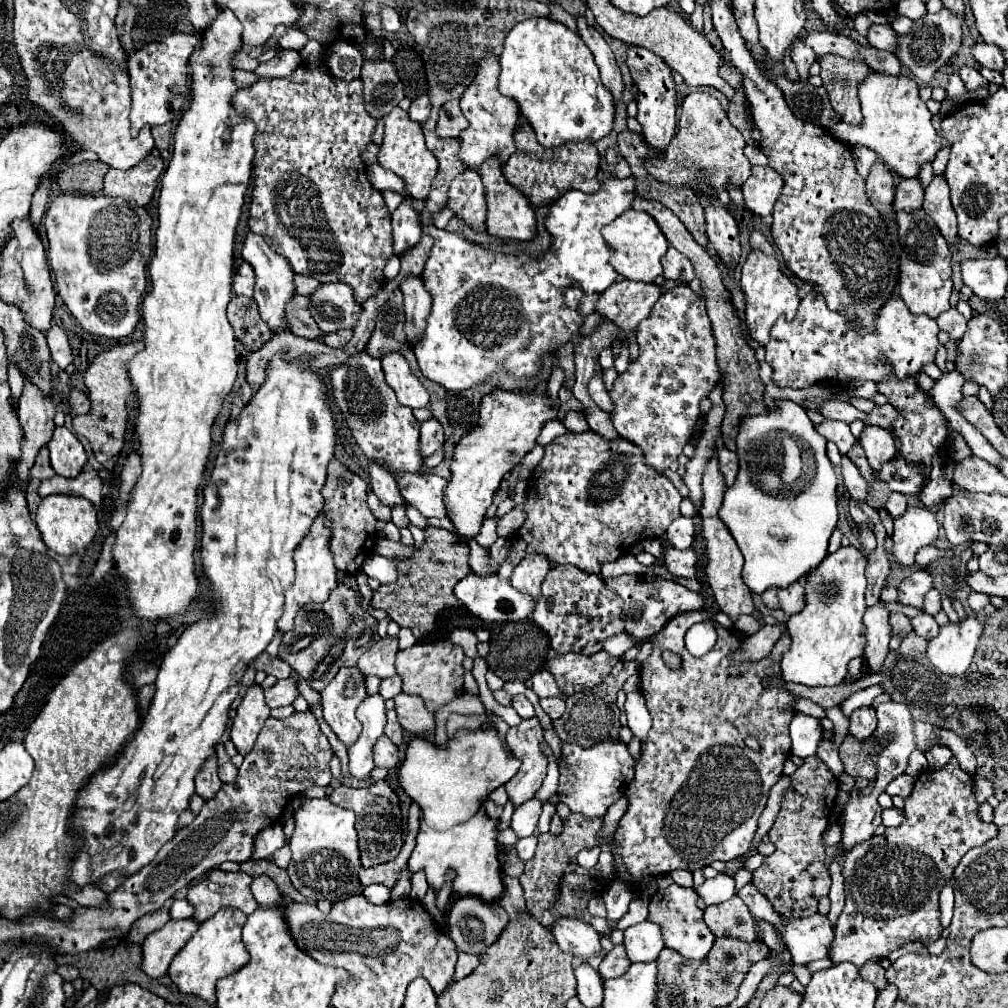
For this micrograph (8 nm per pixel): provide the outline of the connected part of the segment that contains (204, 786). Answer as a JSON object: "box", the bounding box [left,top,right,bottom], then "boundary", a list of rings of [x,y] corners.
{"box":[195,753,221,799],"boundary":[[[215,753],[215,757],[209,757],[203,763],[203,769],[199,769],[199,773],[195,777],[195,789],[203,799],[215,797],[215,793],[221,789],[217,767],[219,767],[219,763],[217,763],[217,753]]]}

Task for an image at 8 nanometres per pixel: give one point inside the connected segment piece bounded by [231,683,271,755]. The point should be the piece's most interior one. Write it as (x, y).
(253, 712)

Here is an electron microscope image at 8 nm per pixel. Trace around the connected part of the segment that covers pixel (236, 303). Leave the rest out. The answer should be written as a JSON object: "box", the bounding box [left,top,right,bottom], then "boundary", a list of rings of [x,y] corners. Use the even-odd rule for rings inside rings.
{"box":[227,295,273,353],"boundary":[[[235,295],[227,307],[227,317],[235,327],[235,337],[249,353],[259,351],[273,337],[271,327],[259,317],[259,309],[249,297]]]}

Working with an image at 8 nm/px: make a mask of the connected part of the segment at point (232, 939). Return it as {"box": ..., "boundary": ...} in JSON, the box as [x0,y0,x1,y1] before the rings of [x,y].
{"box":[169,909,249,1005],"boundary":[[[219,909],[215,917],[209,917],[199,925],[199,929],[193,933],[189,943],[175,955],[169,967],[169,975],[181,993],[193,993],[205,999],[209,1005],[215,1003],[217,979],[235,973],[249,961],[247,949],[241,939],[241,929],[245,919],[247,915],[243,915],[241,909]]]}

